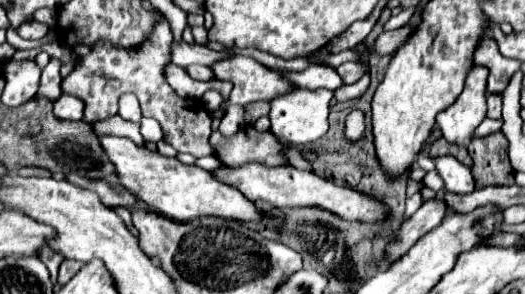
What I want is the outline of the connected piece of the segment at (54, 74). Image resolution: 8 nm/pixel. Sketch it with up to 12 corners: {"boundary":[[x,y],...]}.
{"boundary":[[58,60],[44,68],[38,94],[60,96]]}

